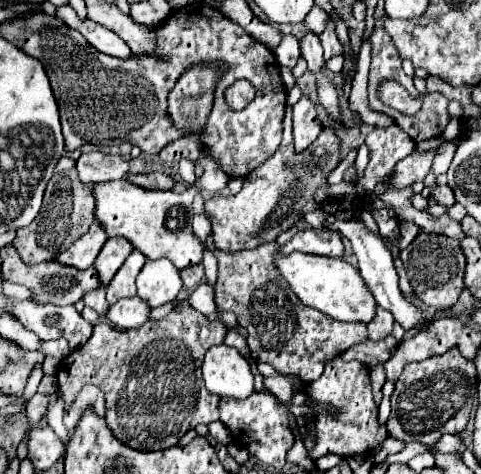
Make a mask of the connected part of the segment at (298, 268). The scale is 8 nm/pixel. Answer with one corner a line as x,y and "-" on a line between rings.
279,249
273,255
273,265
279,269
279,273
287,279
293,293
307,305
313,307
337,321
363,321
369,323
375,315
375,299
369,293
367,285
363,283
359,271
351,267
343,259
331,259
331,257
319,257
309,253
293,251
289,255
283,255

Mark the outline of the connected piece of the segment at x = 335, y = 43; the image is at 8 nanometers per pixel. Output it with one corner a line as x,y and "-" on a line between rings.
329,23
327,29
321,33
321,43
323,43
325,59
331,59
335,55
343,55
343,47
335,35
335,25

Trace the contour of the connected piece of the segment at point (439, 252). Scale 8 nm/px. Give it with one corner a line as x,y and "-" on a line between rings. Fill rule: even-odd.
419,233
415,241
399,253
405,271
409,275
411,287
415,289
421,303
435,307
435,309
449,309
457,303
459,293
463,289
463,269
465,259
459,243
455,239
449,239
445,235
429,235

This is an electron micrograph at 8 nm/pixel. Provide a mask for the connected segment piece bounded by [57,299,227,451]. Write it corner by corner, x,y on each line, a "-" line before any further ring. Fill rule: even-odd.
183,299
177,309
173,309
167,317
153,321
149,319
139,329
115,329
109,323
97,323
93,327
91,339
71,351
59,365
57,371
57,389
65,399
65,411
71,409
71,403
83,389
83,385
97,385
105,393
105,407
107,407
107,425
113,435
125,443
127,447
139,451
155,451
167,449
175,445
189,429
195,429
199,423
213,423
219,419
219,401
221,397
209,393
203,383
199,351
205,353
211,345
223,343
227,335
227,327
217,319
209,321
205,315
195,311
189,305
189,299

